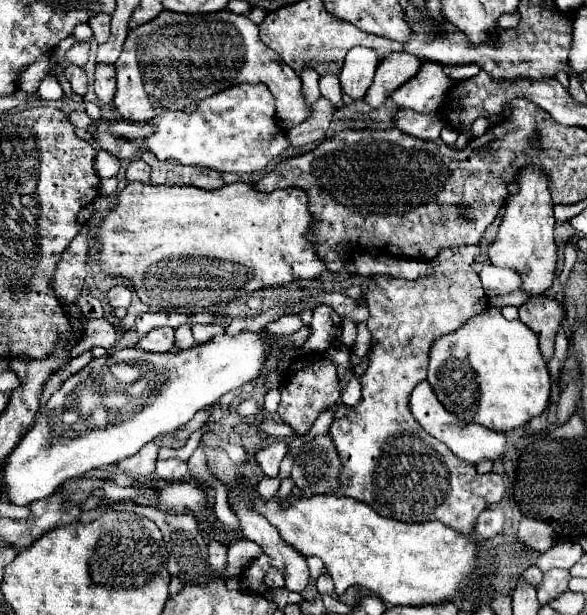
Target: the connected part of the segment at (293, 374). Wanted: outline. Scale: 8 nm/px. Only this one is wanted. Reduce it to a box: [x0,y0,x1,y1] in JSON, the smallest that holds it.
[279,353,341,435]

